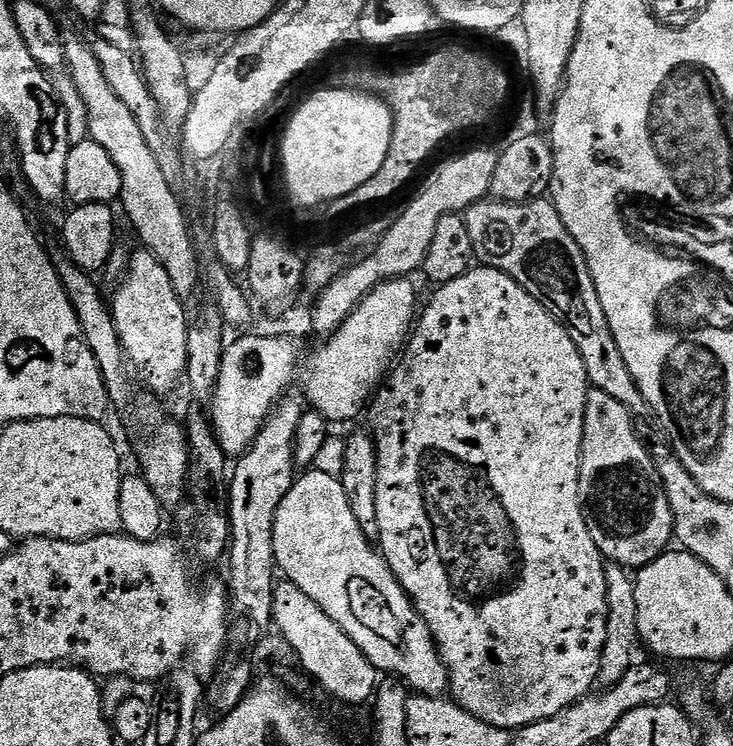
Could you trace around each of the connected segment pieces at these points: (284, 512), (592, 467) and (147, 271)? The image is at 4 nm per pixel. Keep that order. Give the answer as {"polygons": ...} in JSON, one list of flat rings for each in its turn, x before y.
{"polygons":[[[308,470,292,481,292,489,286,498,282,498,278,514,274,514,274,558,283,579,298,586,302,594,314,598,314,602,318,602,318,606,322,606,322,610,326,610,326,614,334,618,351,638,354,646,362,650,377,673,400,677,413,693,421,696,443,697,449,691,448,668,440,657,436,641,383,555,374,547,373,541,362,534,362,526,358,526,358,518,354,518,354,510,350,510,346,490,339,479]],[[592,388,589,391,586,410,584,411,584,445,580,455,580,505,586,518,586,526,590,530,590,538,594,538,594,546,598,546,598,550,604,555,605,561,619,564,627,570,639,570,657,560,663,552,669,551,674,540,674,525,670,502,666,498,662,478,658,478,658,470,652,461,652,453,646,444,644,448,643,442,636,437,636,432,632,429,632,420,634,420,633,413,629,412,626,406,622,406,622,402,618,402,618,398,610,398,610,394,606,394,600,388]],[[143,250,131,253,120,282,110,307,128,360,145,388,157,394,172,392,179,384,181,387,188,371,186,342,190,316,184,313,185,301,178,298,162,262]]]}

